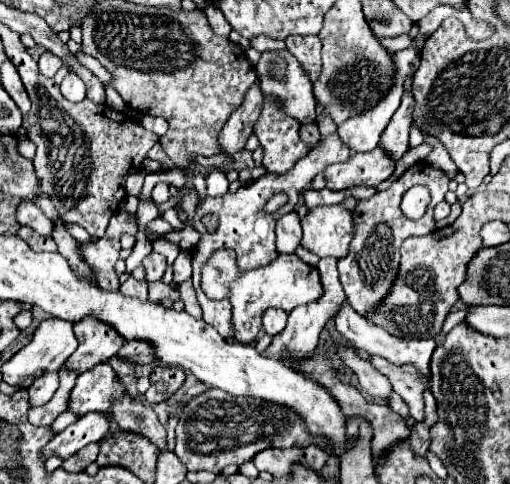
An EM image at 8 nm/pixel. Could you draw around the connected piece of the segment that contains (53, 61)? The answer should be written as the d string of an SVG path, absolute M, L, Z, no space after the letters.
M44 52L38 60L38 66L40 66L40 72L46 76L46 78L54 78L54 74L58 72L58 68L62 66L62 60L58 56L54 56L52 52Z

